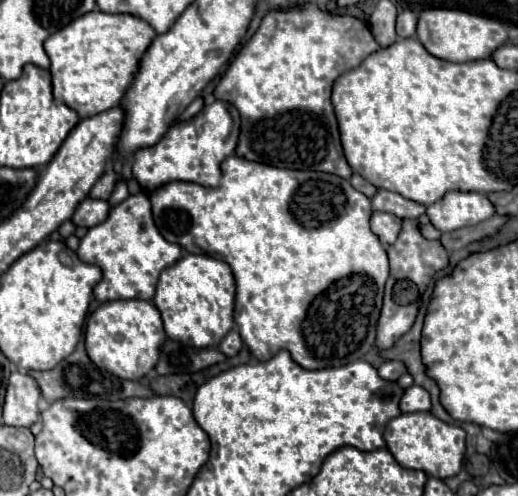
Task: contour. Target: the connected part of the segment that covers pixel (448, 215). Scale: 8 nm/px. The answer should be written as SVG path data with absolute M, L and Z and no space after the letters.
M449 192L435 204L427 206L427 216L439 232L475 226L495 214L493 204L479 192Z

